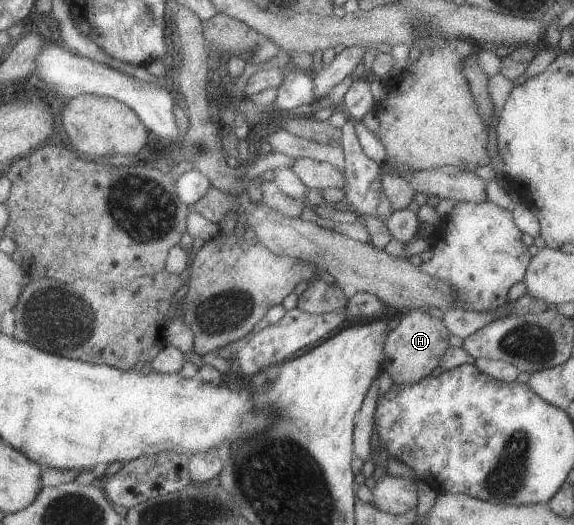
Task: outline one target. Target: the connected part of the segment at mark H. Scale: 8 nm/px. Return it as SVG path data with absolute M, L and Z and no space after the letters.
M425 309L401 311L398 324L385 336L381 371L385 371L391 377L395 386L407 386L419 382L439 366L441 356L448 348L449 337L450 333L443 320L429 316Z

